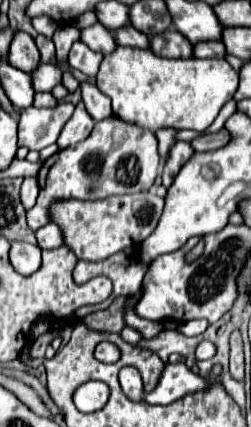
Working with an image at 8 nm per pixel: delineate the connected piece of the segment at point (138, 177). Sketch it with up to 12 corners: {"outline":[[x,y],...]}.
{"outline":[[97,122],[39,170],[27,226],[61,198],[147,192],[159,174],[155,132]]}

